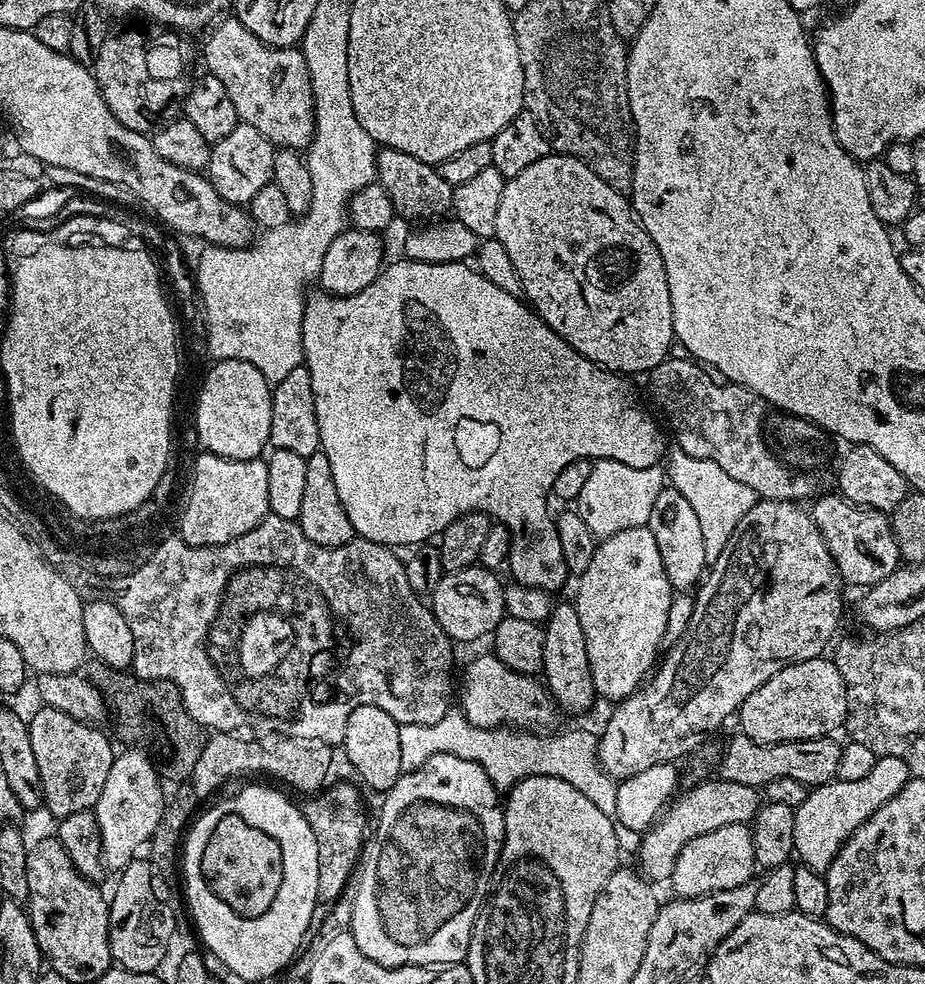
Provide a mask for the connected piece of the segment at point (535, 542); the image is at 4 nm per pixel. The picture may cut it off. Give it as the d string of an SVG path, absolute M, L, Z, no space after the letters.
M405 258L398 260L397 264L390 266L388 264L381 271L380 275L374 278L370 286L366 286L364 290L360 290L356 294L334 296L329 295L323 290L316 290L313 296L311 293L304 301L302 346L304 347L304 364L310 370L310 386L314 386L314 414L318 414L320 451L326 454L326 458L330 458L330 470L334 474L334 486L338 490L338 498L342 498L342 507L346 510L346 518L350 518L350 526L353 533L361 540L369 540L370 542L378 542L379 544L389 546L397 546L396 544L420 546L425 542L431 541L433 538L439 537L440 533L444 531L444 528L450 526L450 522L454 522L459 516L464 516L467 512L484 512L493 521L506 525L509 532L513 535L512 547L508 550L507 558L507 563L510 565L510 572L520 572L522 578L546 578L547 576L558 578L558 573L560 573L560 557L562 556L560 535L556 529L555 519L551 515L548 517L548 500L550 501L550 497L552 496L554 478L558 478L559 472L565 466L570 466L570 462L578 462L582 459L593 462L597 460L613 460L614 462L622 462L626 466L634 466L635 468L657 467L666 456L666 447L664 448L665 433L662 431L661 425L659 423L656 425L644 413L643 406L636 401L636 392L632 389L631 382L628 381L631 379L625 378L618 372L608 372L605 368L600 368L594 362L590 362L582 354L578 354L578 350L574 350L569 346L544 319L532 311L531 307L521 297L506 294L506 290L494 286L494 282L487 280L471 263L450 261L445 264L435 264L434 262L412 261Z

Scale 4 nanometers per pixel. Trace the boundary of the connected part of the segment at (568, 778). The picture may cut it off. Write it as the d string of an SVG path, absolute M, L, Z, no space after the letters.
M450 708L440 722L430 726L421 724L402 724L398 734L398 742L402 742L401 773L413 772L430 759L434 754L453 753L467 761L478 761L486 770L497 790L510 790L519 780L531 776L549 776L562 778L562 782L570 783L574 790L581 791L586 798L597 806L606 818L615 821L617 816L617 781L604 770L597 758L597 742L599 737L595 731L574 730L564 732L561 736L544 734L541 740L535 740L528 730L514 729L510 726L486 729L474 727L463 711Z

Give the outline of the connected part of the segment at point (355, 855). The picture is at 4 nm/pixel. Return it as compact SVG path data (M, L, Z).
M329 783L323 790L315 793L309 799L312 801L302 808L318 842L318 901L324 906L331 906L343 897L340 895L343 894L348 879L349 884L353 879L366 847L364 797L361 789L353 784Z

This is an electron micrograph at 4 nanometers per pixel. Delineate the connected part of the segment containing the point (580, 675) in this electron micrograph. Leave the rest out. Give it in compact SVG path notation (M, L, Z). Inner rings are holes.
M553 603L552 610L545 622L544 641L542 642L542 673L546 691L556 701L557 709L566 712L584 712L597 699L594 682L590 678L590 662L586 658L586 634L582 634L582 622L578 618L575 603Z

